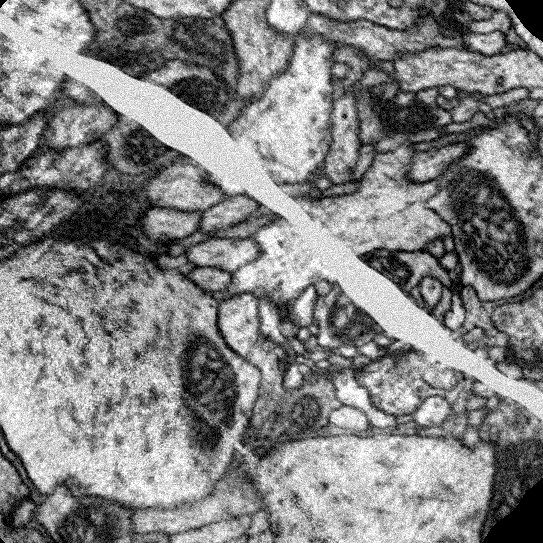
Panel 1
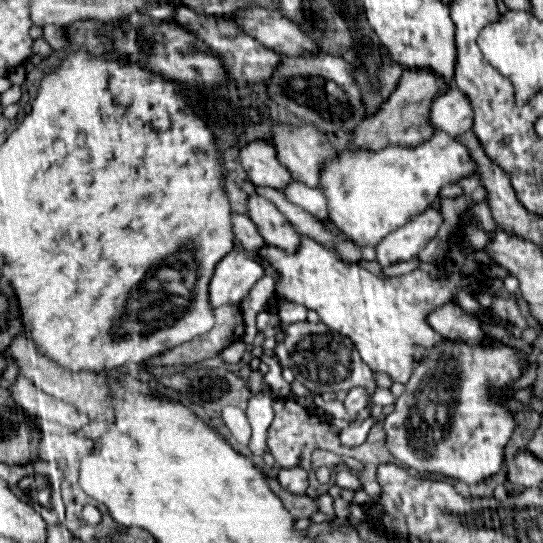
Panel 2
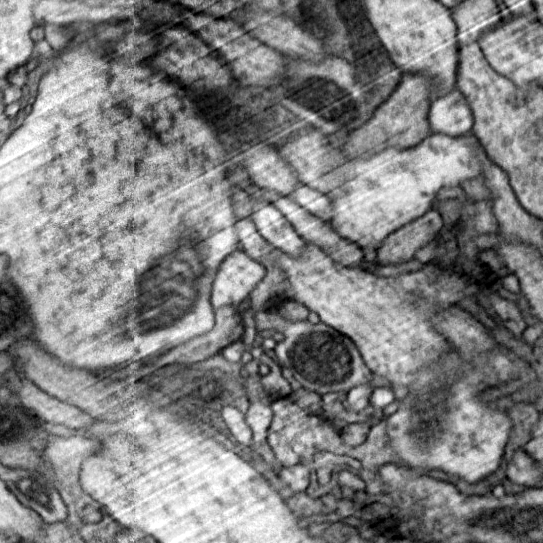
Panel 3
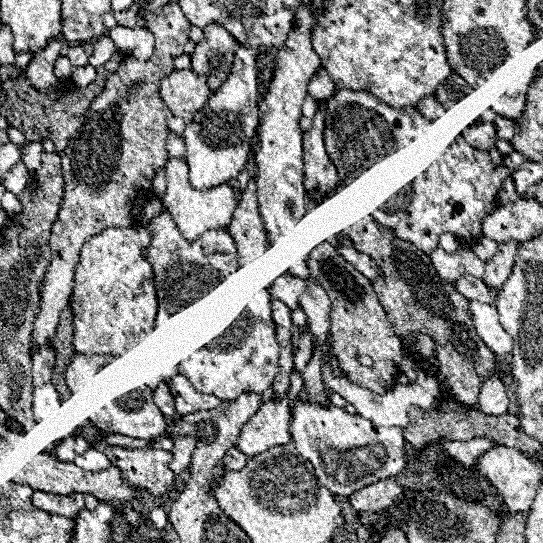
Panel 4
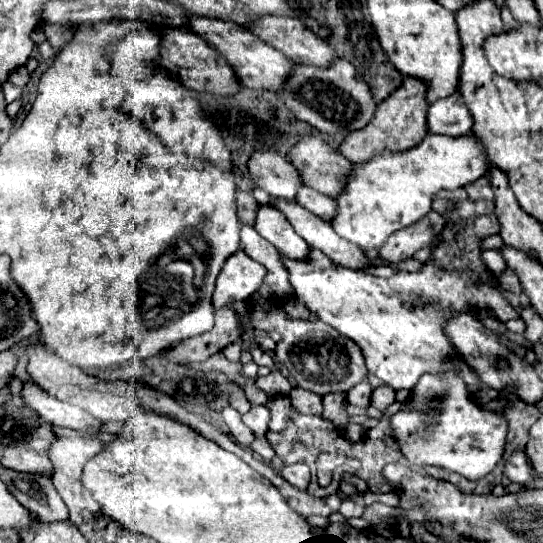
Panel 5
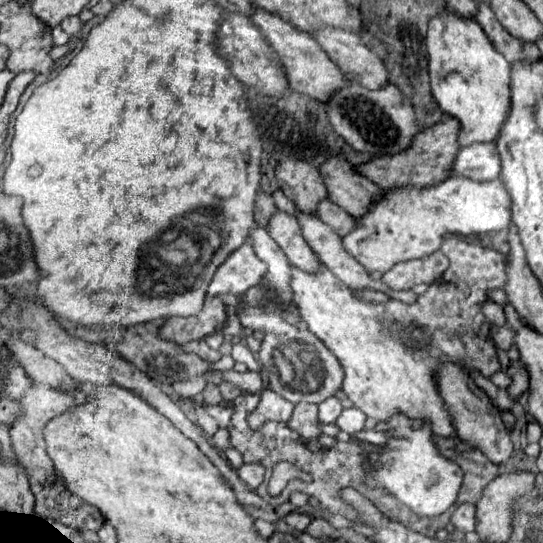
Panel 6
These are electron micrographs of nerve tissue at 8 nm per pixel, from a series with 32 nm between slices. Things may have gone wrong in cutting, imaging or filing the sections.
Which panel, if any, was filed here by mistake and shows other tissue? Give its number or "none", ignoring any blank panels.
4

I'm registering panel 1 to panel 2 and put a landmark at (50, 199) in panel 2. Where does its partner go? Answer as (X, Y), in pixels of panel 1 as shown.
(63, 394)

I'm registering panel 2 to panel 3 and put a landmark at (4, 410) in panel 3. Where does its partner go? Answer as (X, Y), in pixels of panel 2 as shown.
(4, 410)

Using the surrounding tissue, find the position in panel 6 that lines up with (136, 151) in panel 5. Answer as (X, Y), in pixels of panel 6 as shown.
(167, 123)

